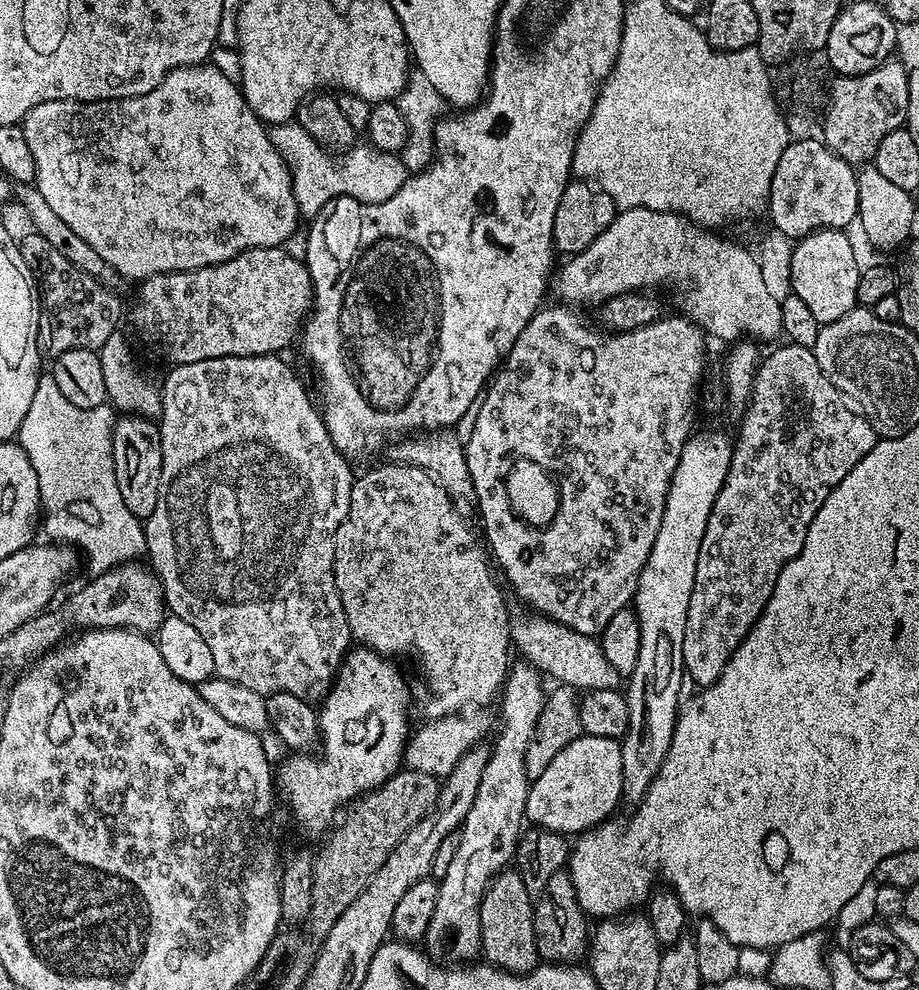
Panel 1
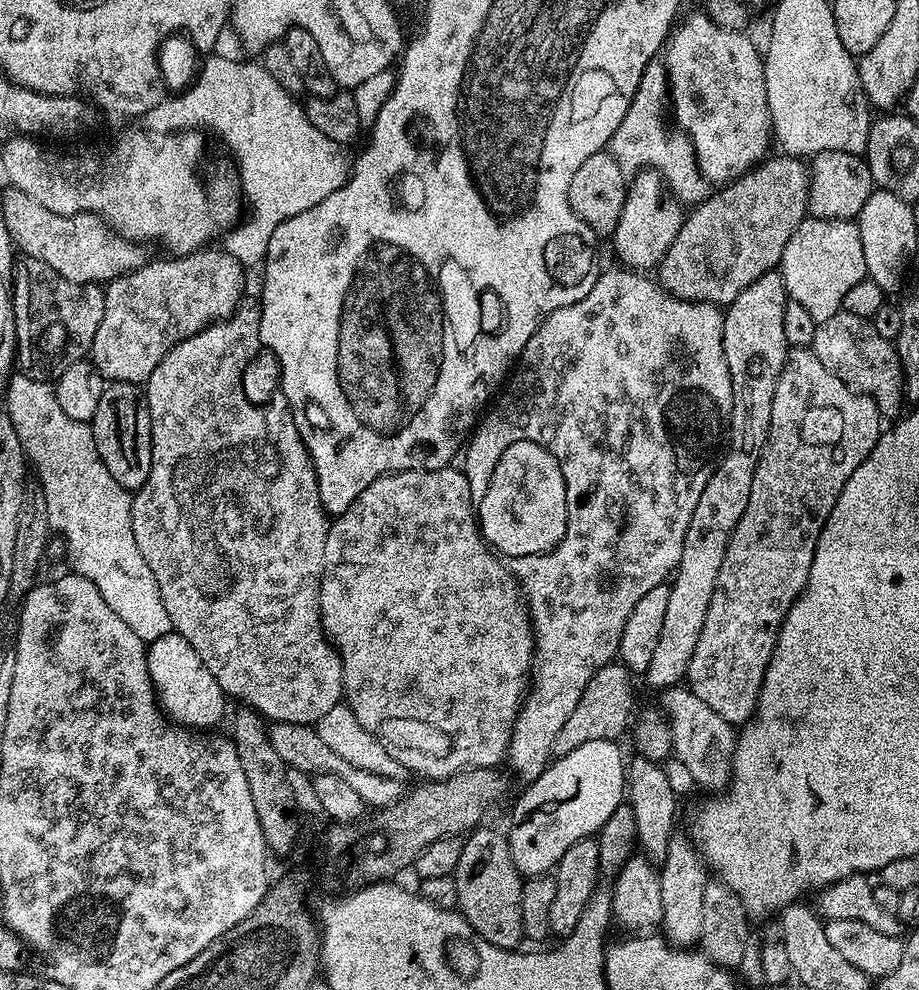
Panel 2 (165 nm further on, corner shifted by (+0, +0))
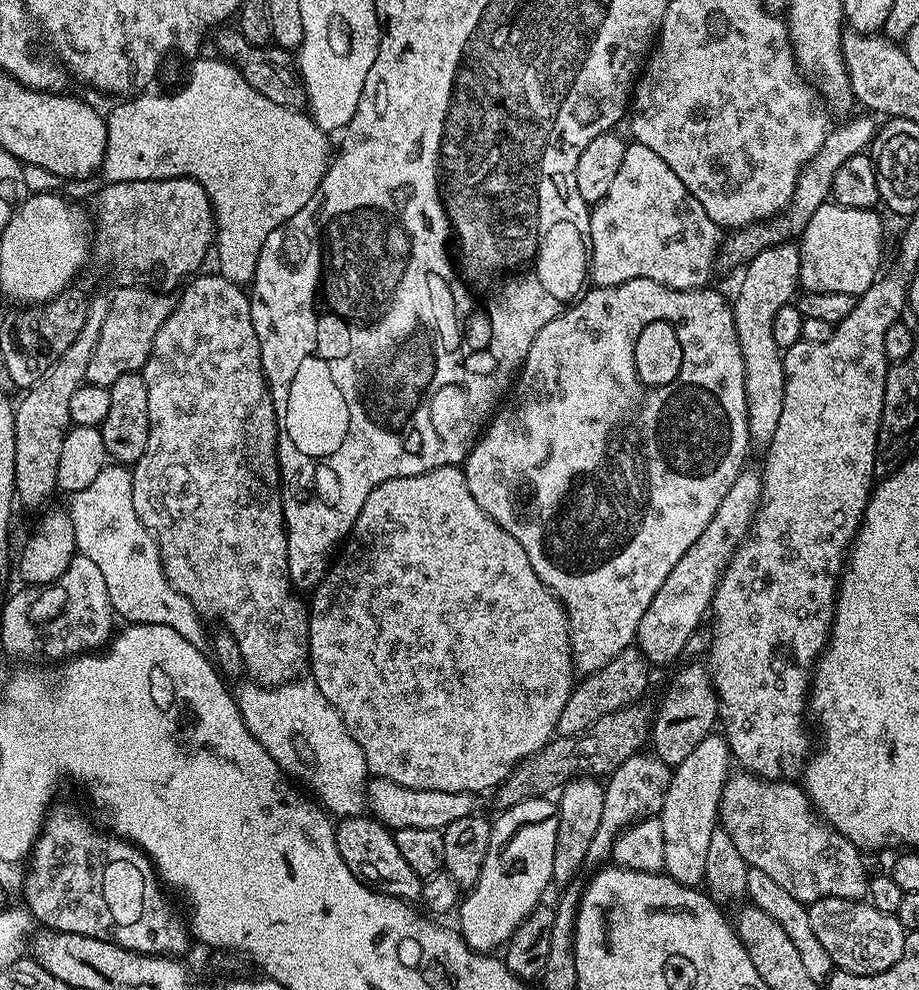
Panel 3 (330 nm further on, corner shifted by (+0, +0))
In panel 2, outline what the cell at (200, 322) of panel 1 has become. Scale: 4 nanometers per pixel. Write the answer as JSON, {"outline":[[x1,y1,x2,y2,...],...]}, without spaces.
{"outline":[[208,246,188,256,164,259,168,260,149,259,138,270,108,281,104,288,102,322,98,326,98,334,94,334,90,362,100,371,105,381,143,385,150,378,150,374,154,374,154,366,158,366,158,362,166,358,174,345,181,344,208,325,217,324,219,320,231,316,241,300,245,299,245,265,219,247]]}

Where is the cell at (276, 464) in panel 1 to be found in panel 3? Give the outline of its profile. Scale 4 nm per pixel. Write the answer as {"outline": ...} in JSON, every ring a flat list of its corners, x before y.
{"outline":[[196,274,187,281,186,287,179,293,178,299,175,301,172,313,166,318,166,322,162,322,162,326,158,326,158,334,154,334,154,346,152,347,152,357,145,362,142,369,142,375,146,382,146,402,150,410,150,418,148,419,148,437,146,438,146,450,142,454,142,458,138,458,136,463,131,465,132,474,132,497,134,498,134,514,138,514,138,518,142,522,142,526,146,526,151,532,152,537,156,539,156,544,160,548,160,561,164,564,164,573,166,578,174,590,178,590,178,594,182,594,194,606,194,610,205,621,221,620,223,627,234,634,234,642,238,642,238,650,242,650,242,658,244,659,244,672,249,681,262,684,265,686,275,686,277,684,289,684,291,680,299,680,309,671,308,663,308,608,299,600,297,593,294,591,291,580,288,579,288,528,284,525,284,507,280,505,278,493,282,487,280,482,280,463,276,461,276,411,272,408,272,397,268,390,268,382,264,378,264,367,262,366,262,358,260,357,260,347,258,346,258,334,254,334,254,322,250,314,250,306,252,301,249,293,243,287,234,282,230,282,225,276,213,274,213,276,204,276,205,274]]}

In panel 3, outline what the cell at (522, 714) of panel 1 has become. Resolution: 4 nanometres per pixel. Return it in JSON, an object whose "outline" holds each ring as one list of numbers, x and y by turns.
{"outline":[[634,278,618,286,589,287,575,303,538,330,538,338,534,338,526,354,506,403,491,417,462,465,474,502,478,502,504,532,518,538,530,558,530,566,534,566,534,574,542,578,568,615,572,666,577,673,602,670,602,666,618,658,622,650,633,647,638,622,642,622,642,614,646,614,654,594,658,594,670,570,678,566,678,558,702,538,702,530,706,530,710,518,714,518,718,506,722,506,722,498,726,498,730,486,734,486,740,473,745,471,744,459,750,453,746,366,734,330,731,303,724,301,723,294,715,292,714,288,674,290,646,278]]}

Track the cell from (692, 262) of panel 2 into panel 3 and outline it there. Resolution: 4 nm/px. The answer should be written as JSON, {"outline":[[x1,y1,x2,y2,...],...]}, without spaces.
{"outline":[[863,115,856,116,853,120,838,125,837,128,835,125,829,131,826,142,822,144,822,150,818,150,818,154,814,154,814,158,810,158,808,165,800,171,792,200,783,212,772,217,771,220,765,220,758,224,748,224,746,227,723,237,718,253,718,264,721,269,723,267,738,267,737,269,739,269,741,266,747,265,748,261,758,254,762,254,762,250,775,244,795,241,799,237,810,222,810,218,814,218,814,210,818,210,818,206,822,206,831,197,834,174,838,174,840,167,850,158,854,158,859,152,865,151,871,145,872,139,875,138,878,131,877,121,872,121,875,119,871,115]]}

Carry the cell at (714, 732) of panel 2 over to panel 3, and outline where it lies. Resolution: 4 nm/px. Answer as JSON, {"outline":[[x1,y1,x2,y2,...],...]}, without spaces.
{"outline":[[736,770,729,775,728,780,724,784,722,790,722,798,720,799,720,815,719,823,722,825,723,831,730,834,730,838,734,838,734,846,738,846,738,850,742,854,742,858,746,858,749,868,757,868,762,870,762,874,767,874,773,882,778,882,778,886,782,886,782,890,787,890,789,894,794,894,794,898,798,898,804,905,813,904,816,900,822,898,846,898,847,900,864,900,868,894,868,881,870,872,864,869,864,860,861,849,855,848,850,841,842,834,838,834,838,830,834,830,832,825,827,824,820,819,819,815,814,811,812,801,808,799,807,792,796,782,787,782,785,780,761,780,759,776,754,776,750,772]]}

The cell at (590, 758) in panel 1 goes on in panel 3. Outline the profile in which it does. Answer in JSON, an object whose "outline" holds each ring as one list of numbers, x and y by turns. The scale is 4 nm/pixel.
{"outline":[[539,796,533,800,523,800,513,808,503,809,497,820,491,821,492,833,490,846,486,850,486,862,482,862,482,874,474,888,467,889,466,895,458,905,460,937,472,947,473,952,495,953,503,949,509,938,518,930,518,926,541,903,540,900,553,883,552,867,554,866,554,842,556,841,556,816,551,799]]}

